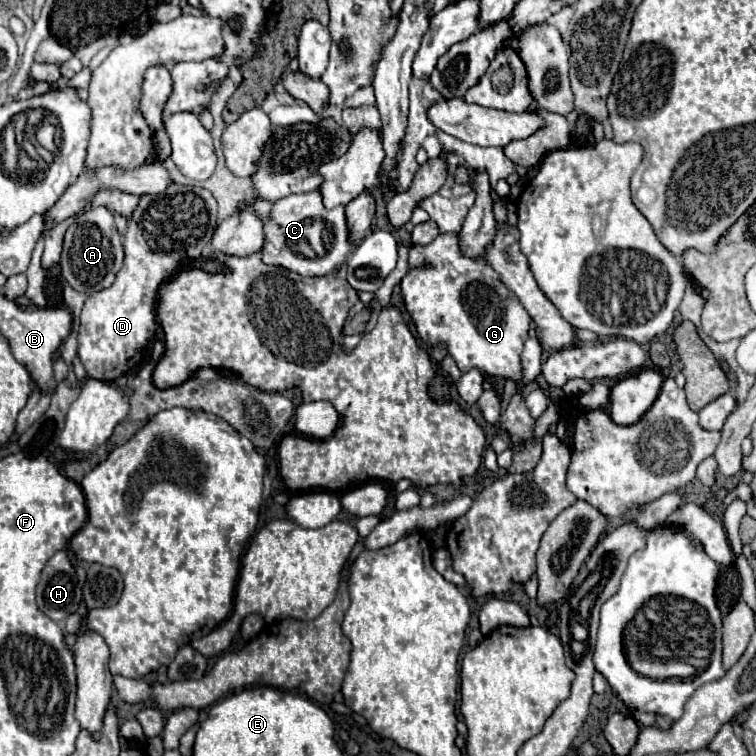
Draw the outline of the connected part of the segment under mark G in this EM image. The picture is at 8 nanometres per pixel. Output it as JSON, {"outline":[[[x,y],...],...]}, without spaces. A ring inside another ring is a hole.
{"outline":[[[454,233],[438,235],[430,245],[412,245],[408,263],[410,263],[410,271],[402,279],[402,293],[404,293],[406,309],[416,323],[418,337],[428,347],[436,343],[446,345],[448,355],[454,357],[460,371],[468,371],[474,365],[484,375],[500,375],[500,377],[518,381],[522,371],[520,353],[522,353],[524,341],[528,339],[528,329],[532,319],[528,311],[522,307],[522,303],[518,303],[518,297],[502,283],[500,275],[484,261],[474,261],[464,257],[458,247],[458,235]],[[426,263],[430,263],[430,267],[420,269]]]}

